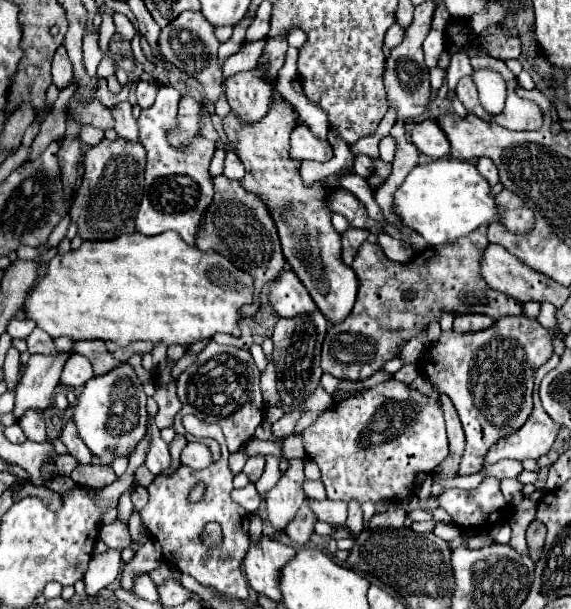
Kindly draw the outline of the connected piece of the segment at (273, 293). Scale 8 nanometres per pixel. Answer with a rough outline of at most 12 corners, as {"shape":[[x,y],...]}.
{"shape":[[283,271],[269,289],[279,317],[315,309],[293,271]]}

